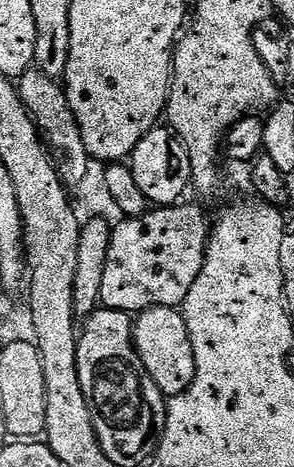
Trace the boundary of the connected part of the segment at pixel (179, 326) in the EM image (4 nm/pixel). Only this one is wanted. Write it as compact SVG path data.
M148 308L135 317L132 341L138 354L156 385L171 398L182 394L196 377L194 346L190 342L190 330L184 321L183 311L175 308Z

